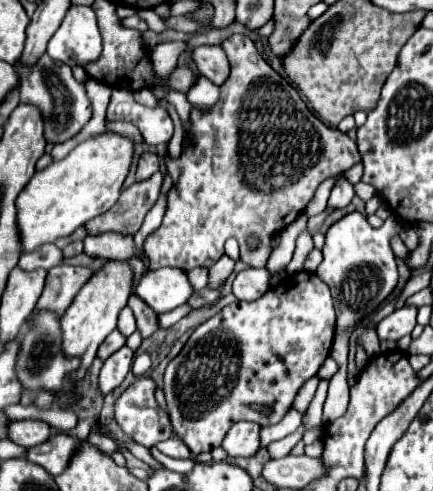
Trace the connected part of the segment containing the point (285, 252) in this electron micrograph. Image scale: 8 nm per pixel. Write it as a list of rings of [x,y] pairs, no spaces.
[[[302,212],[292,224],[288,224],[288,228],[284,228],[284,232],[280,234],[280,244],[278,248],[272,250],[272,256],[268,258],[266,270],[270,272],[270,286],[276,286],[280,282],[280,272],[286,268],[286,264],[292,260],[292,252],[296,246],[296,238],[300,236],[300,232],[306,230],[306,222],[308,222],[308,214]]]

